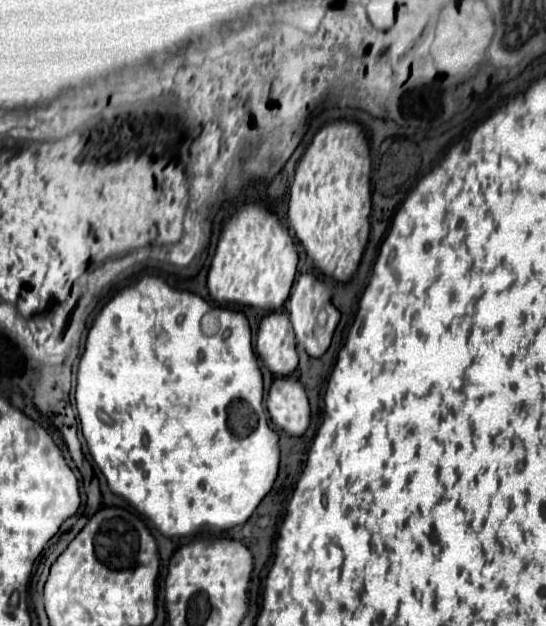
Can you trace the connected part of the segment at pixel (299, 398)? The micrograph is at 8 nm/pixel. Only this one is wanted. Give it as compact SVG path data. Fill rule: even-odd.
M276 378L266 396L266 408L272 422L290 436L300 436L310 424L310 406L304 386L292 378Z

